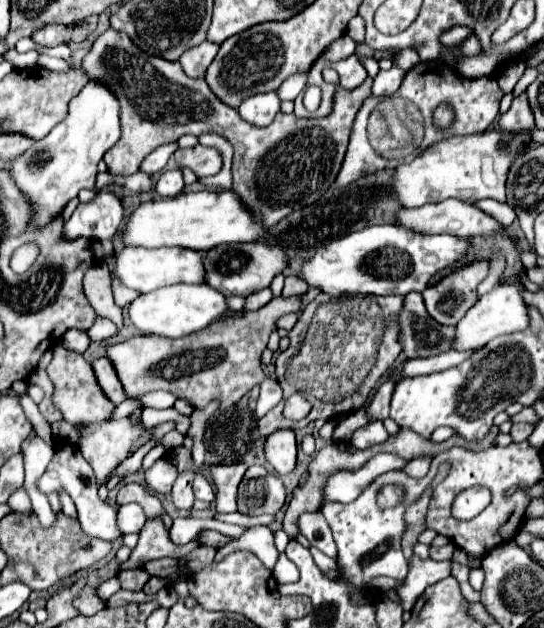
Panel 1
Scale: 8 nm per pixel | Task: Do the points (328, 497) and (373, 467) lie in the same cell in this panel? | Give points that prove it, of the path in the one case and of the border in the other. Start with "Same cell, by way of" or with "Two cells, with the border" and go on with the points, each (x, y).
Same cell, by way of (351, 480)

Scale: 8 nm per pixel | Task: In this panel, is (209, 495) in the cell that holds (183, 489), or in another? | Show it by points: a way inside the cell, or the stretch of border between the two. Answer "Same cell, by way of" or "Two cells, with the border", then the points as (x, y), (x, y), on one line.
Two cells, with the border (191, 469), (195, 472), (193, 491), (196, 499)

